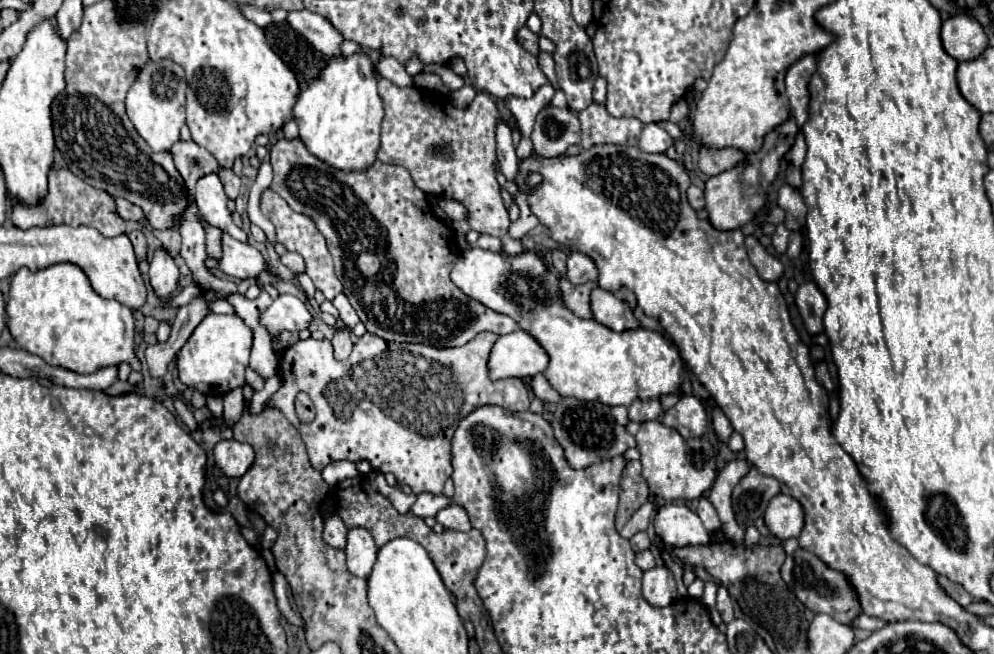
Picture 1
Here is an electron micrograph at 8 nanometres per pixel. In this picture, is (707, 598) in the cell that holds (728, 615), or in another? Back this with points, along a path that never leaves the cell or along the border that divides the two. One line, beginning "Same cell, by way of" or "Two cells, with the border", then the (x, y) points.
Two cells, with the border (715, 607), (718, 584)

